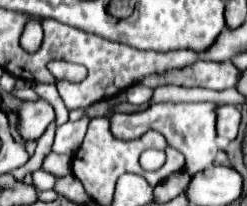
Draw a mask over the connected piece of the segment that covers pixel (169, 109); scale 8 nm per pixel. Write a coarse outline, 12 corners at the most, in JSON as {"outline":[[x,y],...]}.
{"outline":[[213,102],[111,112],[111,132],[135,140],[159,130],[185,156],[185,172],[213,166]]}

